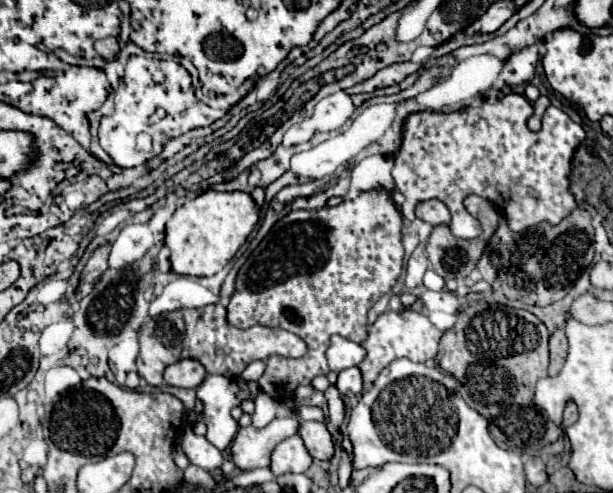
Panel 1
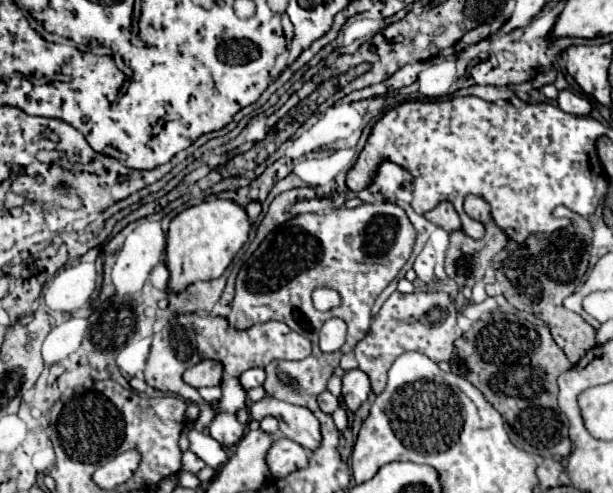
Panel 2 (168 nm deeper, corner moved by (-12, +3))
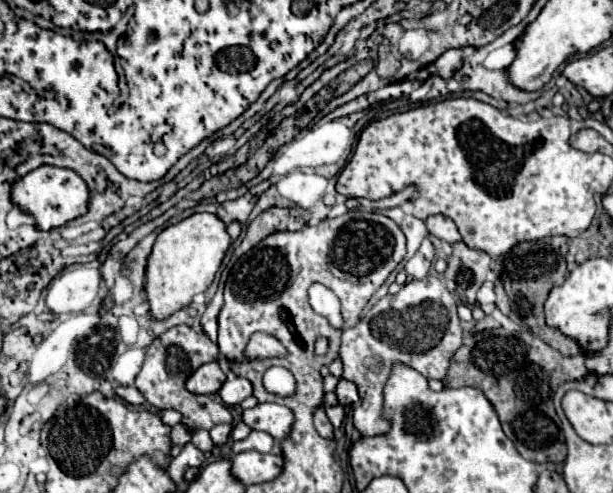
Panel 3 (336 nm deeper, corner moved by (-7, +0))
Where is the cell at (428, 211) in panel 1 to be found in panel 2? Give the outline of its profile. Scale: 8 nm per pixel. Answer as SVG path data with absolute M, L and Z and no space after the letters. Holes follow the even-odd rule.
M440 202L434 210L426 212L424 216L426 216L432 224L442 226L446 232L460 230L460 216L458 216L458 212L454 210L454 204L452 204L452 202Z

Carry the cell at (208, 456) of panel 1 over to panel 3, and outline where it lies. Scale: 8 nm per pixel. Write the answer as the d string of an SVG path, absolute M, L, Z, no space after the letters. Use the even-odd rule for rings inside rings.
M179 423L179 425L175 425L175 427L171 429L171 441L173 441L175 445L183 447L185 443L191 441L191 431L187 431L187 427L183 427L183 425Z

